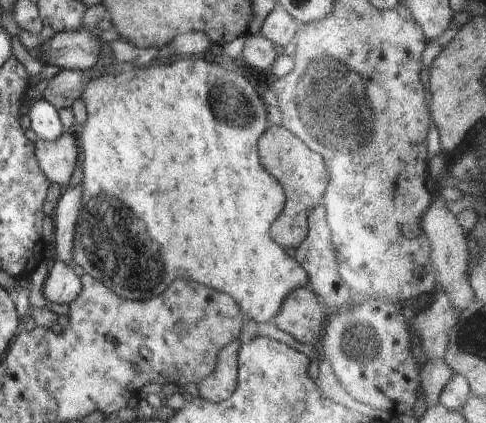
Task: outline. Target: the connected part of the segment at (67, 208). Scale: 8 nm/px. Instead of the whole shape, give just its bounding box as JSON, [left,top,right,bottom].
[54,185,82,267]

